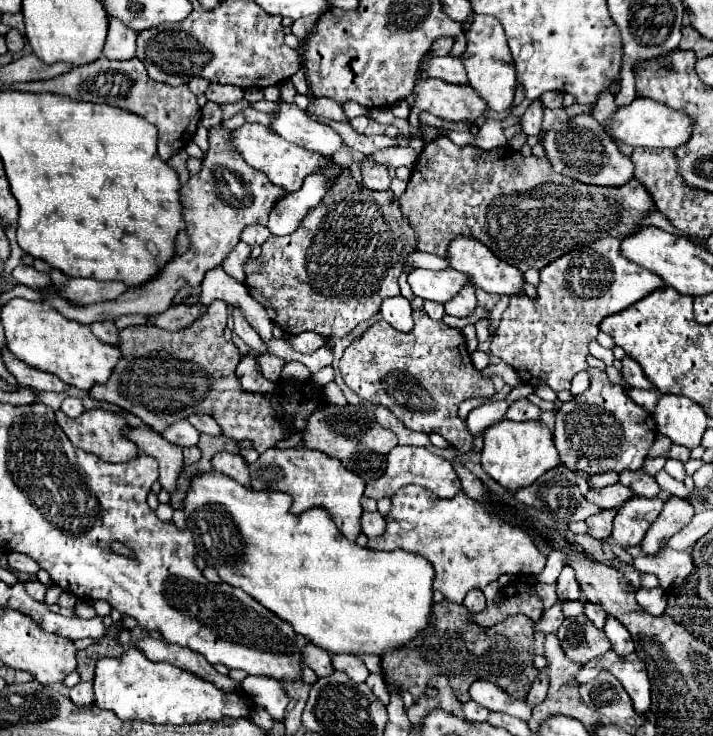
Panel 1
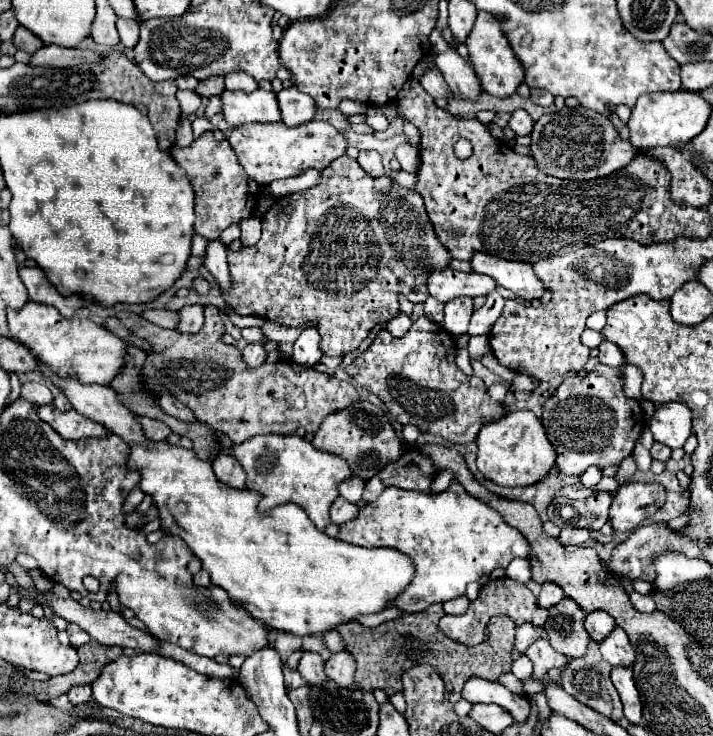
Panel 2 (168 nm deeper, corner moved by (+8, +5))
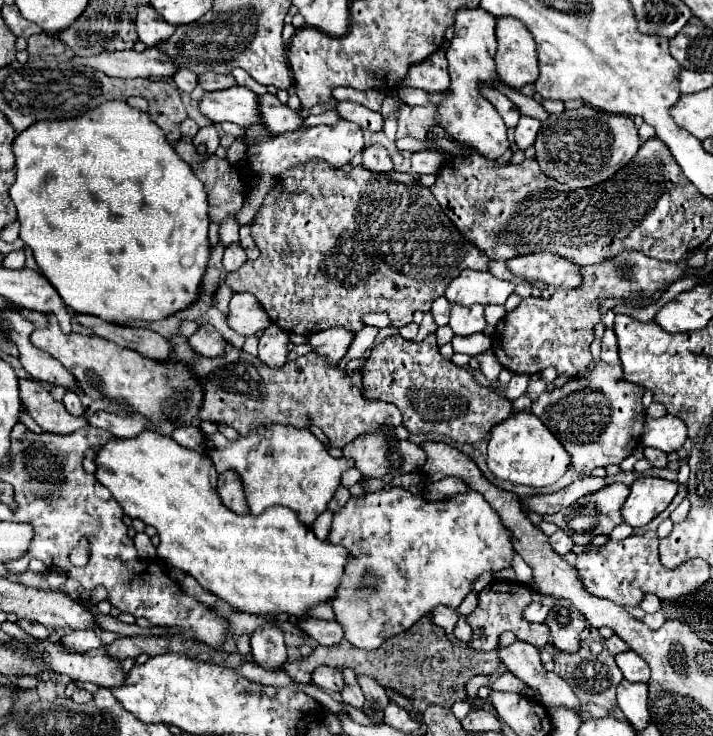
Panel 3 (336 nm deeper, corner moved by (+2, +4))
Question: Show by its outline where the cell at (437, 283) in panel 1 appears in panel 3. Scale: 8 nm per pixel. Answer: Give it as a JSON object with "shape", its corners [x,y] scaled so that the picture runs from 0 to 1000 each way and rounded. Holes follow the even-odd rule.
{"shape":[[[649,367],[624,397],[624,405],[633,413],[661,416],[661,413],[708,413],[719,399],[722,389],[717,383],[694,378],[689,370]]]}

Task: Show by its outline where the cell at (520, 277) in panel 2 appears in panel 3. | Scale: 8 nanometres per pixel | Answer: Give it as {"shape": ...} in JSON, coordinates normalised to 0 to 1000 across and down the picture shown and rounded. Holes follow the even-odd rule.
{"shape":[[[767,340],[753,342],[753,345],[722,348],[722,351],[711,353],[711,361],[722,375],[731,375],[739,380],[762,380],[776,394],[781,394],[781,391],[801,394],[815,386],[812,361],[804,359],[801,353],[795,353],[784,345],[773,345]]]}

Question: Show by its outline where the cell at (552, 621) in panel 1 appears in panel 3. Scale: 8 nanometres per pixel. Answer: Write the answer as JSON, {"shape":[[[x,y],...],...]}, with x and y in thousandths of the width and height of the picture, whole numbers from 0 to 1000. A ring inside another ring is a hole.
{"shape":[[[722,870],[711,880],[697,880],[697,891],[719,918],[725,918],[742,935],[756,938],[762,959],[795,959],[812,967],[809,946],[790,921],[762,908],[750,878]]]}

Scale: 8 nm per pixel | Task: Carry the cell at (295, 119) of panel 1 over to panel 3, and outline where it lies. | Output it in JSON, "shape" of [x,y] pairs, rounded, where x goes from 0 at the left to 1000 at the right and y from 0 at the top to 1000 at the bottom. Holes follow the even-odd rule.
{"shape":[[[327,117],[307,125],[288,125],[279,136],[279,149],[299,168],[327,166],[338,174],[349,174],[363,166],[360,128],[344,117]]]}

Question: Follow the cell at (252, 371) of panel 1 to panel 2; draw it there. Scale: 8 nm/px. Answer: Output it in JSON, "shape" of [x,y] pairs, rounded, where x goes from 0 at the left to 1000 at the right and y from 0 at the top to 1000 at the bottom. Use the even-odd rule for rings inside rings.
{"shape":[[[369,463],[366,466],[349,466],[338,480],[341,480],[341,493],[346,499],[363,499],[374,482],[369,474]]]}

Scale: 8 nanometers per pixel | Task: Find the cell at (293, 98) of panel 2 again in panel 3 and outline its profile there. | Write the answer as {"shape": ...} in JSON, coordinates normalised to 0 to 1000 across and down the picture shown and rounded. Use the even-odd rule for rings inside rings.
{"shape":[[[369,128],[363,130],[366,139],[366,168],[377,182],[400,182],[408,177],[417,177],[422,171],[422,160],[417,152],[403,147],[388,136],[383,128]]]}

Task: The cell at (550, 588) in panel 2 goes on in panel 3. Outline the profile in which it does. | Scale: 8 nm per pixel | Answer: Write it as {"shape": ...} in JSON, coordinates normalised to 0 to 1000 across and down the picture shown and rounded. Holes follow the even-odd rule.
{"shape":[[[756,810],[753,815],[748,815],[736,829],[734,829],[734,840],[742,845],[762,845],[764,837],[770,834],[770,829],[776,826],[778,813],[773,810]]]}

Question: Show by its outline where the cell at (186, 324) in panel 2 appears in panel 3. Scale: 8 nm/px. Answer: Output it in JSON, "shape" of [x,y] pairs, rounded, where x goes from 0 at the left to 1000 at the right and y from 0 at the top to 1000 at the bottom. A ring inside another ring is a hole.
{"shape":[[[282,440],[282,446],[265,459],[268,476],[290,486],[304,486],[307,481],[313,481],[316,467],[318,462],[296,440]]]}

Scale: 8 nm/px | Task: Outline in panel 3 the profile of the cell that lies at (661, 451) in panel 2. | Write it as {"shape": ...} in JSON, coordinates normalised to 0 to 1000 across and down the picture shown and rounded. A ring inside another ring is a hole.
{"shape":[[[905,609],[902,611],[902,620],[916,630],[916,633],[921,633],[921,636],[933,636],[935,633],[935,617],[933,614],[927,614],[927,611],[916,611],[916,609]]]}

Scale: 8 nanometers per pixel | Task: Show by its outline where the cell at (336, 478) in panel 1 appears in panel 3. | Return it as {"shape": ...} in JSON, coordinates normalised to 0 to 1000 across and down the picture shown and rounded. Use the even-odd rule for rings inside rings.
{"shape":[[[366,579],[366,584],[335,592],[332,598],[318,598],[310,587],[302,587],[290,592],[288,609],[307,644],[316,639],[332,641],[352,698],[360,701],[377,688],[391,685],[411,693],[428,715],[436,715],[459,693],[478,644],[498,630],[489,622],[467,622],[431,582],[414,579]]]}

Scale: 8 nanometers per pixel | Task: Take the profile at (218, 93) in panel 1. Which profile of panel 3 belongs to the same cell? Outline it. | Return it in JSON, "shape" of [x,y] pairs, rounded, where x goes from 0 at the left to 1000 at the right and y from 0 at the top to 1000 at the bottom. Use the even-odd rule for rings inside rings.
{"shape":[[[288,98],[279,103],[279,117],[290,125],[302,125],[302,122],[316,122],[316,120],[324,120],[330,117],[330,106],[321,101],[299,101],[299,98]]]}

